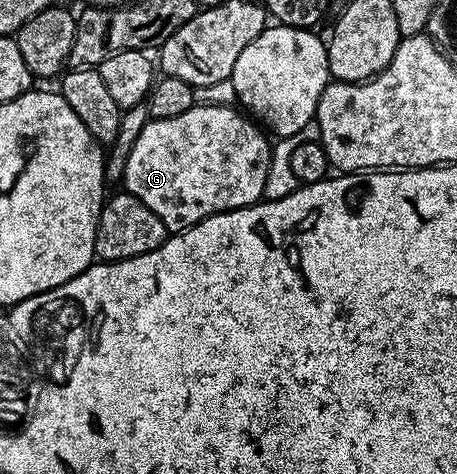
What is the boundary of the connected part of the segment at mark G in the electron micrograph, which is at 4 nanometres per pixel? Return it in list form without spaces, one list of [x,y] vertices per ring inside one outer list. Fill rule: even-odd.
[[[195,104],[190,107],[190,111],[174,115],[174,119],[149,119],[145,123],[130,148],[122,185],[127,192],[146,203],[146,207],[150,207],[158,219],[162,219],[169,234],[181,233],[184,229],[202,223],[207,217],[213,217],[215,213],[244,209],[264,197],[266,175],[272,166],[272,145],[267,139],[265,130],[239,108]]]

